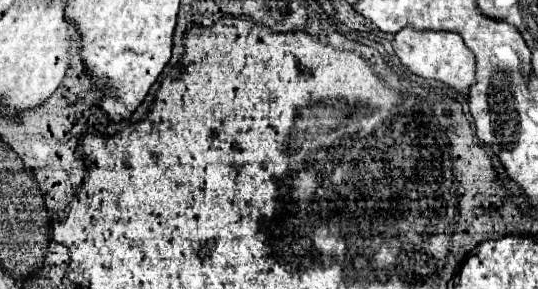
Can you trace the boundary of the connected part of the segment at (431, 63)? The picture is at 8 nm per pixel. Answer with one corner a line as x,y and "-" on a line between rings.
413,26
401,28
393,38
393,50
403,66
413,74
441,80
457,92
469,96
469,88
475,84
475,56
465,48
465,42
455,32
433,32
433,30
415,30

